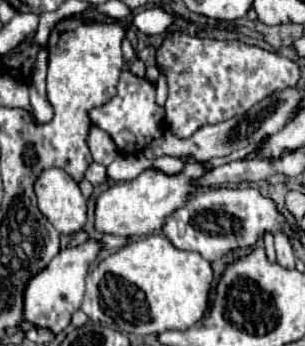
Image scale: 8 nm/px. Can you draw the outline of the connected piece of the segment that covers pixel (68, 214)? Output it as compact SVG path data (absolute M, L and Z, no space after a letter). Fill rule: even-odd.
M57 167L43 169L35 181L39 211L65 235L77 233L87 221L87 201L77 183Z

